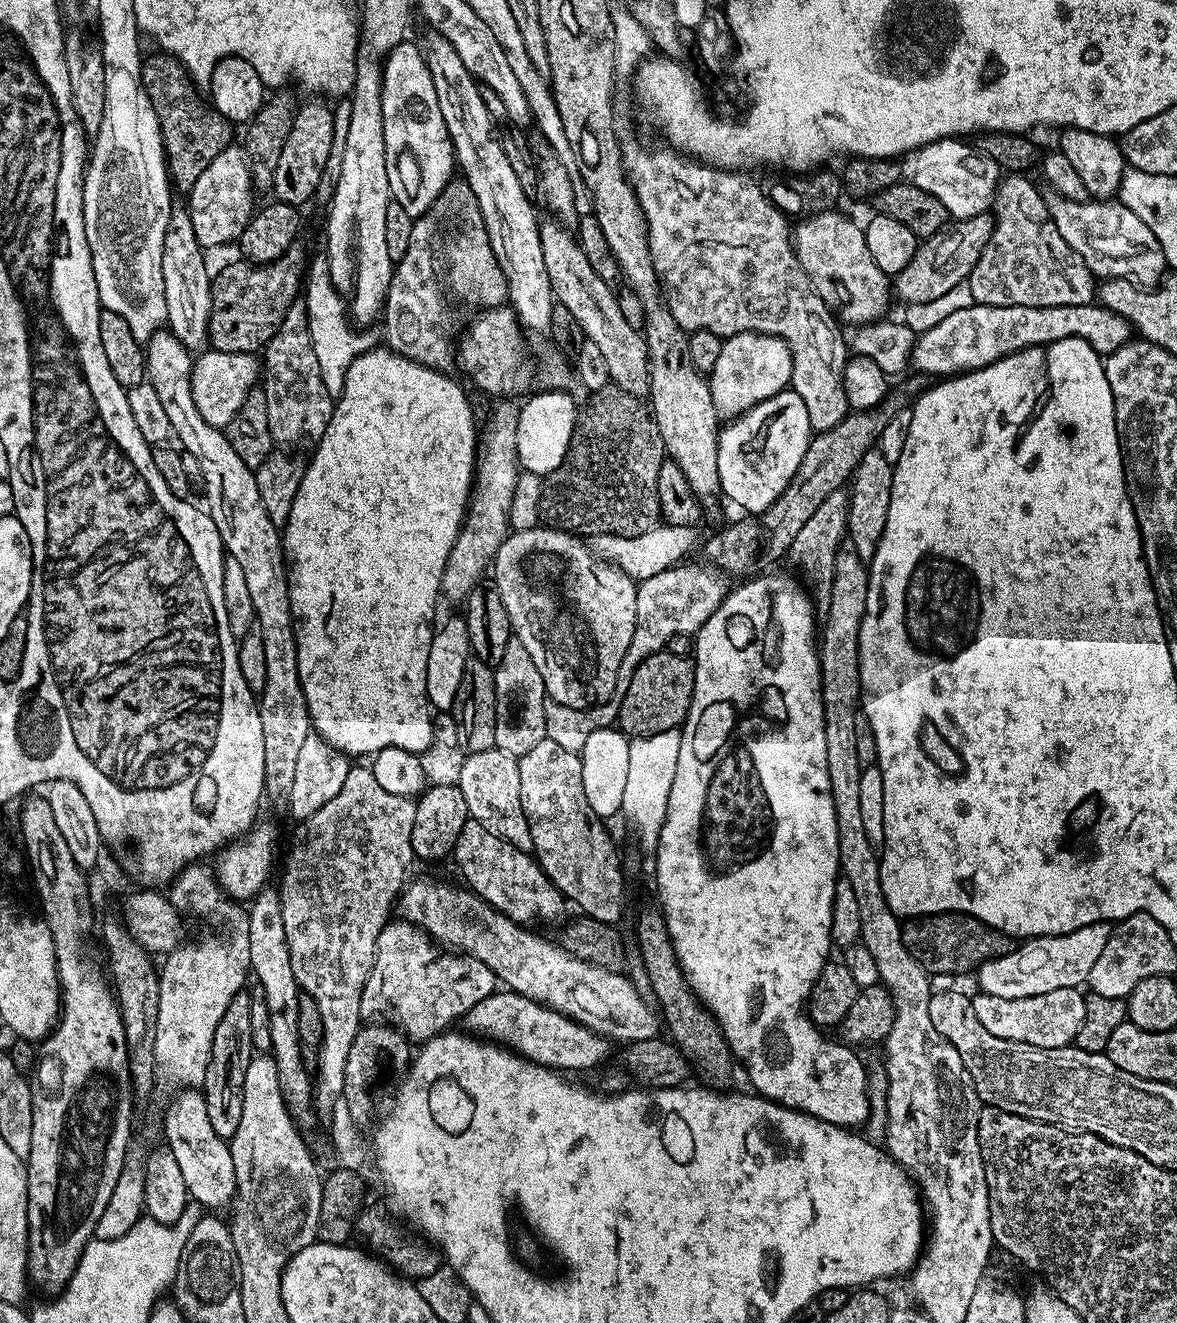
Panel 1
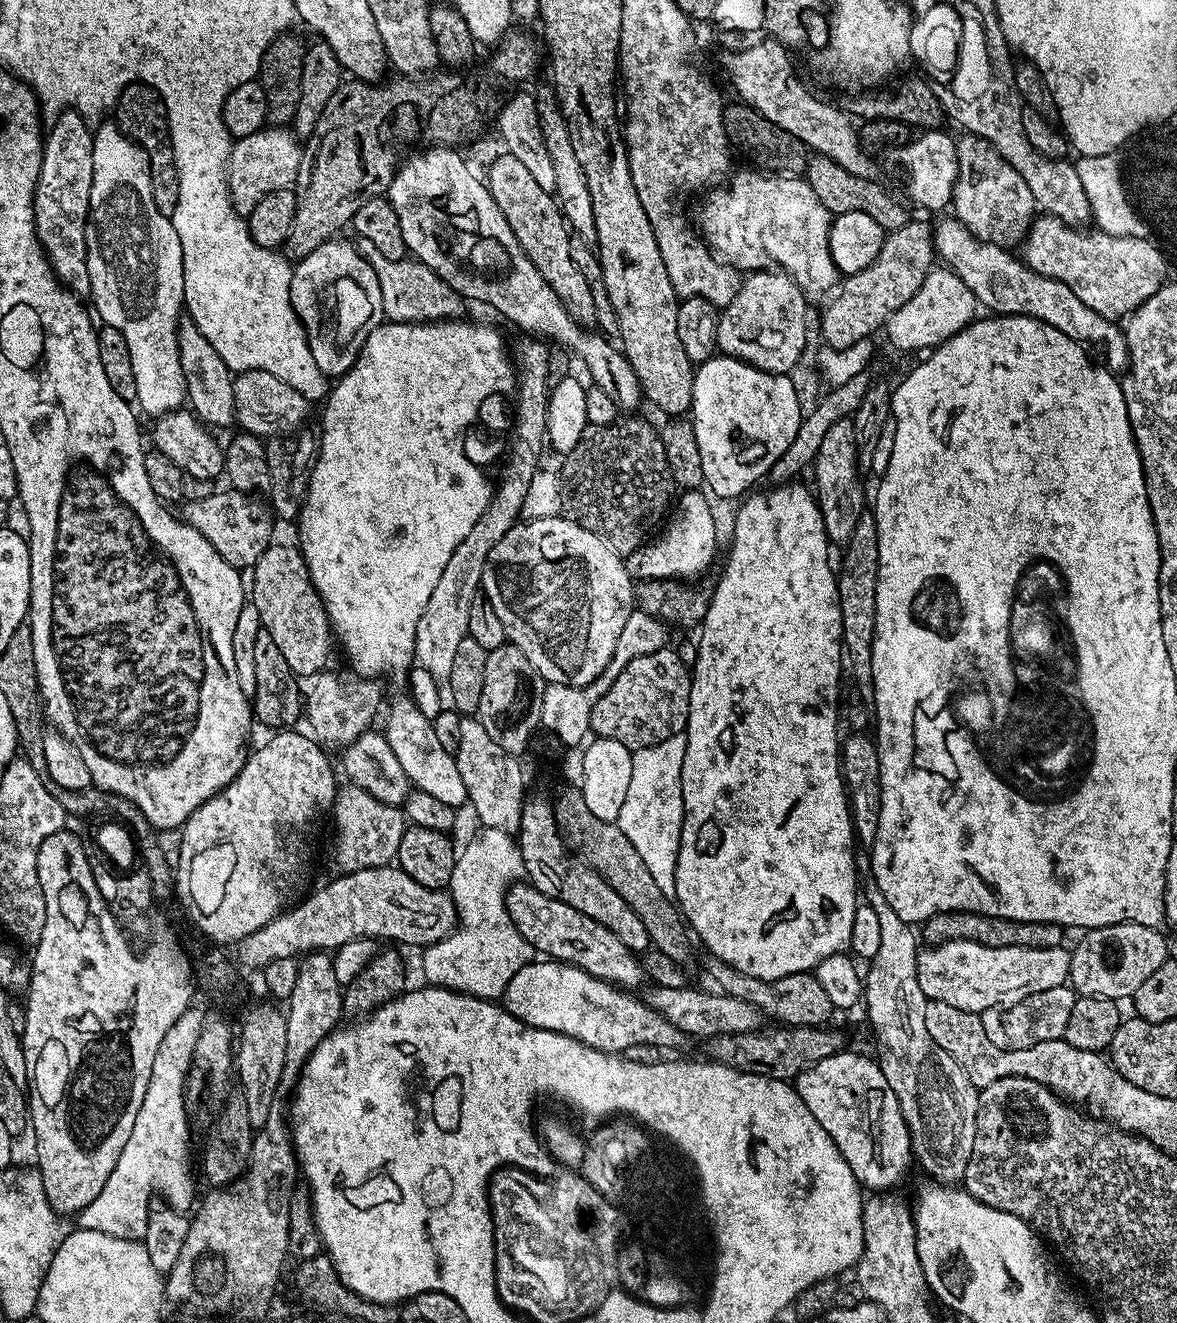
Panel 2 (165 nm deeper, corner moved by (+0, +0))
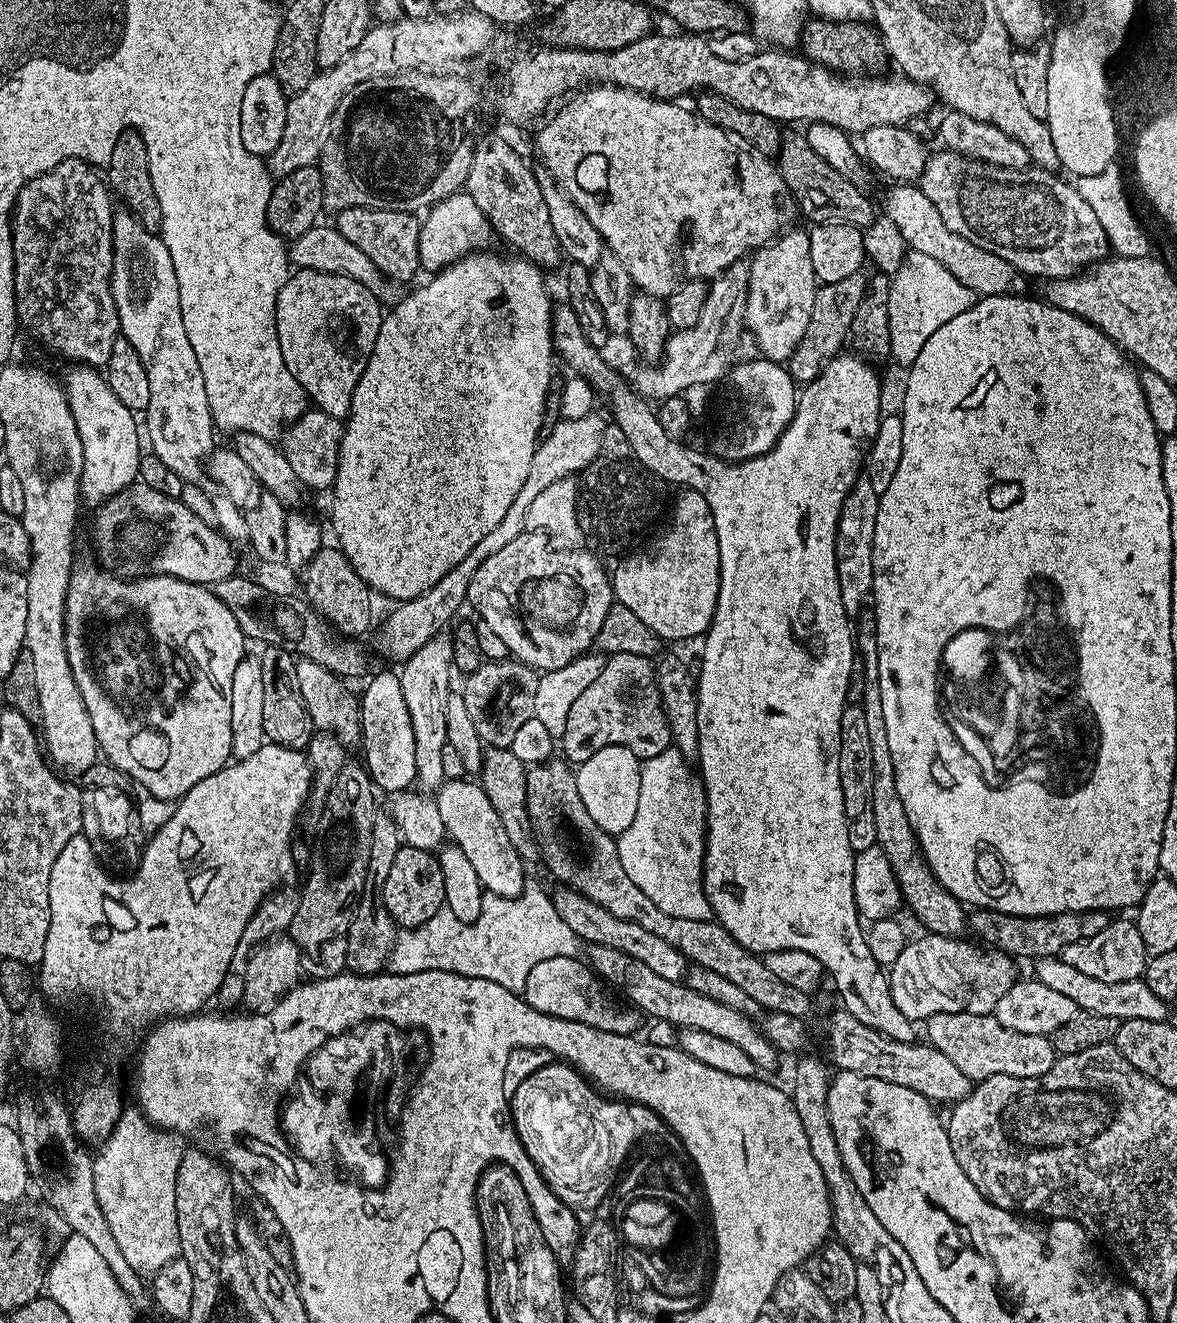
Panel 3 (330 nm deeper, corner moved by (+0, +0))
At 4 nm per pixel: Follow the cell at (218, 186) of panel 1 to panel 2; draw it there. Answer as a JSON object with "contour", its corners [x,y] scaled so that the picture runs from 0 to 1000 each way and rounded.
{"contour":[[[225,95],[220,100],[203,104],[194,120],[194,146],[203,163],[210,165],[233,144],[248,142],[255,128],[257,109],[251,101],[241,95]]]}

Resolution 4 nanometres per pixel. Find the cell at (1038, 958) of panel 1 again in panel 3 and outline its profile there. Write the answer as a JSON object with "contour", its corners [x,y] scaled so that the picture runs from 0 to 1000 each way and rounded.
{"contour":[[[782,706],[779,711],[778,708],[772,710],[766,721],[763,721],[763,727],[757,729],[754,735],[760,760],[771,771],[785,772],[798,765],[820,765],[832,768],[845,766],[848,754],[851,754],[851,751],[855,751],[865,740],[860,729],[862,729],[861,723],[821,711],[819,709],[791,706]]]}

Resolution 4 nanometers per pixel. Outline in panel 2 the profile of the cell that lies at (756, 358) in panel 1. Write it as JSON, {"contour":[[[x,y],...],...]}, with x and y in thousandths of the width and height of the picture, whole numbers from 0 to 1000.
{"contour":[[[663,204],[642,206],[629,215],[629,221],[614,233],[610,243],[609,264],[616,269],[632,272],[652,281],[672,282],[686,260],[686,230],[683,220],[673,212],[672,209]]]}

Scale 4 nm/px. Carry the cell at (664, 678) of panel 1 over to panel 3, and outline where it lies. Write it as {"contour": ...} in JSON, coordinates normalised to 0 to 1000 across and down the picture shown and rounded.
{"contour":[[[521,493],[514,498],[511,503],[511,509],[498,519],[494,526],[484,534],[484,540],[481,540],[481,555],[477,558],[477,568],[487,578],[492,579],[498,576],[511,564],[532,564],[539,567],[545,575],[556,573],[556,570],[562,570],[571,562],[571,553],[568,548],[568,543],[562,534],[561,522],[557,518],[558,503],[551,497],[542,494],[528,494]]]}

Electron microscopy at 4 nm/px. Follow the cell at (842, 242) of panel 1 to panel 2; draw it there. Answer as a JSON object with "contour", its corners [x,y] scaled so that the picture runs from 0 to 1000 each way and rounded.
{"contour":[[[629,130],[619,138],[619,142],[606,141],[598,151],[594,175],[609,194],[626,198],[625,197],[634,196],[638,187],[647,187],[659,199],[657,200],[660,203],[672,209],[673,212],[683,220],[684,224],[703,224],[711,217],[715,209],[709,201],[707,190],[703,185],[705,162],[686,135],[676,132],[655,132],[652,133],[649,130]]]}

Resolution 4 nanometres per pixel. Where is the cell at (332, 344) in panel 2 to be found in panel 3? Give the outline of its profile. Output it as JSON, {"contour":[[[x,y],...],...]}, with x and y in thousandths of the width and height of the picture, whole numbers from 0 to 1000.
{"contour":[[[257,203],[248,206],[242,211],[240,219],[234,222],[234,262],[240,265],[240,274],[242,281],[246,281],[250,287],[254,287],[256,294],[260,295],[260,299],[271,311],[280,313],[291,318],[297,310],[297,304],[301,301],[301,292],[304,292],[304,286],[308,286],[308,280],[311,280],[311,274],[318,265],[318,259],[321,255],[323,243],[325,241],[325,230],[319,227],[306,212],[299,209],[291,209],[290,206],[271,206],[267,203]]]}

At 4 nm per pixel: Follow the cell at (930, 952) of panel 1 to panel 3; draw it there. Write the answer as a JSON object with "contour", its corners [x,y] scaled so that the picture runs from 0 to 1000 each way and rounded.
{"contour":[[[826,686],[821,692],[821,701],[823,705],[830,707],[828,710],[833,714],[842,715],[847,720],[854,720],[856,723],[879,727],[888,723],[900,723],[902,718],[906,718],[907,714],[919,712],[923,709],[929,709],[933,703],[940,703],[943,697],[942,690],[940,689],[903,689],[902,691],[892,691],[891,692],[866,692],[865,691],[855,691],[840,686]]]}

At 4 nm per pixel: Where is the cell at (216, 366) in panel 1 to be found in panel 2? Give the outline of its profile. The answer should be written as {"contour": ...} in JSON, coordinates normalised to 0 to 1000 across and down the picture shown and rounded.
{"contour":[[[226,280],[205,281],[197,288],[201,318],[208,327],[222,331],[237,331],[259,323],[263,300],[257,299],[247,289],[234,286]]]}

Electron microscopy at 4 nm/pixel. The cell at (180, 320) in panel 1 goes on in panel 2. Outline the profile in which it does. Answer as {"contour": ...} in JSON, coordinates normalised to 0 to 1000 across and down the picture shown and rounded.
{"contour":[[[161,240],[154,241],[151,251],[151,265],[155,271],[155,281],[158,286],[160,296],[159,305],[169,317],[184,324],[194,324],[200,321],[201,308],[199,307],[199,283],[185,269],[185,265],[175,257],[175,252]]]}

